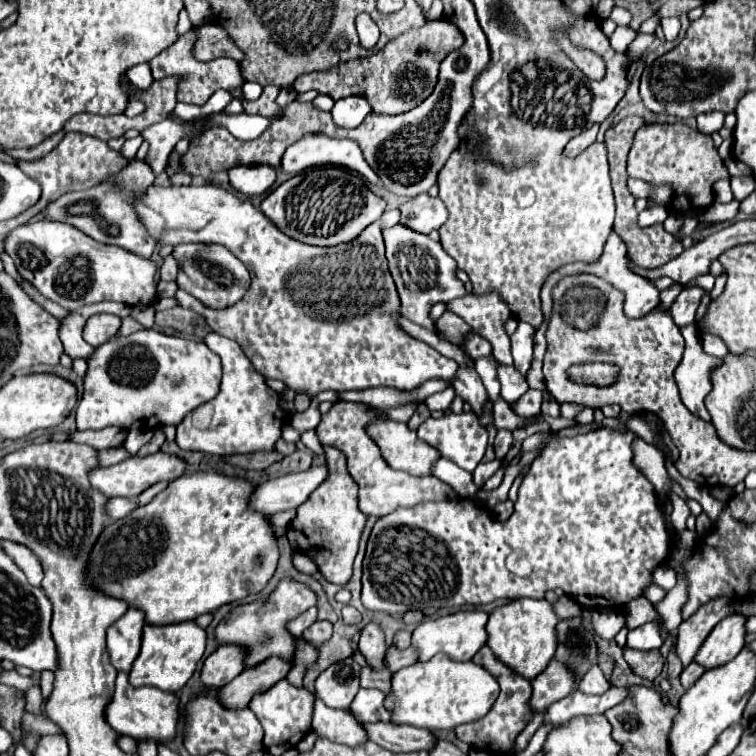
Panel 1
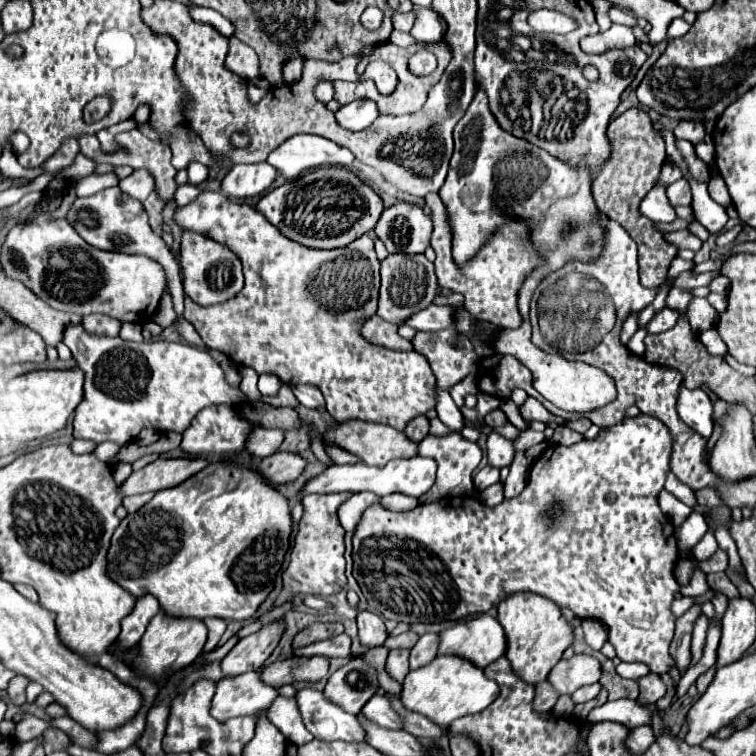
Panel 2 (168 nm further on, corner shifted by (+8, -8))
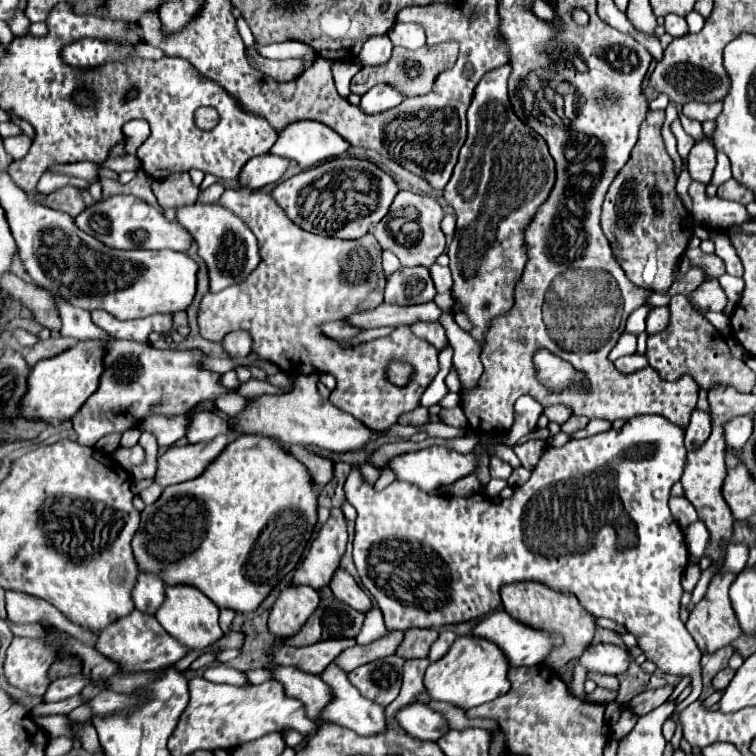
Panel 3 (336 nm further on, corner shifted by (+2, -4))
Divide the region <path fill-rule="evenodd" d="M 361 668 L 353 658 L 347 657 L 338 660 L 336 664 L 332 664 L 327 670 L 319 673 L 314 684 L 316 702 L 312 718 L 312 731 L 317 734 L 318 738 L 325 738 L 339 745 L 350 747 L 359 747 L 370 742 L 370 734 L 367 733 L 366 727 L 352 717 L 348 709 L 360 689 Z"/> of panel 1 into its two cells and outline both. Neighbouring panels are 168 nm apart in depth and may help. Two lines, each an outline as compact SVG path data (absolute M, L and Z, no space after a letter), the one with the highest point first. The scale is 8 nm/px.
M347 657L319 673L314 693L329 708L348 709L360 689L361 666Z
M316 698L312 718L312 731L318 738L336 742L339 745L359 747L370 742L370 734L364 724L352 717L349 709L329 708Z

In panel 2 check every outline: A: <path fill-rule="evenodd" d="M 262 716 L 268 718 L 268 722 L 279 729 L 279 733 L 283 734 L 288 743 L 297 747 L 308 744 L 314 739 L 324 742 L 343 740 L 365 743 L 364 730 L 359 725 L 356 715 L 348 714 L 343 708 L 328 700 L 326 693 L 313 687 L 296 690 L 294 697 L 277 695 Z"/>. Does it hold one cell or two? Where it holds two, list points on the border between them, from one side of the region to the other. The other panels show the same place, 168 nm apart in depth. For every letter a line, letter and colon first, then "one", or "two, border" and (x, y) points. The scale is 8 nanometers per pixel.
A: two, border (294, 696), (302, 724), (314, 738)

